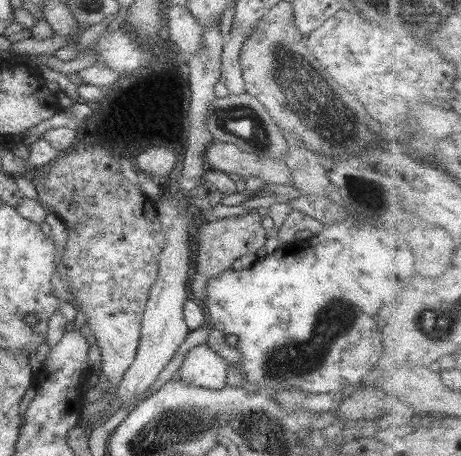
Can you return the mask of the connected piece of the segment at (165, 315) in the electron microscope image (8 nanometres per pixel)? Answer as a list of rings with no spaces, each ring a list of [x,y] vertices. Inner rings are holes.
[[[179,195],[171,199],[161,198],[155,209],[167,243],[163,245],[161,253],[159,253],[157,279],[151,285],[143,311],[136,354],[131,367],[123,374],[121,383],[117,384],[117,388],[115,388],[115,400],[112,403],[111,412],[133,402],[135,397],[148,389],[149,385],[157,379],[163,367],[173,358],[173,354],[189,333],[185,321],[183,321],[182,304],[187,300],[185,284],[187,284],[186,272],[189,270],[189,248],[186,240],[189,238],[187,226],[191,225],[192,221],[187,216],[185,206],[181,206],[179,201]]]

